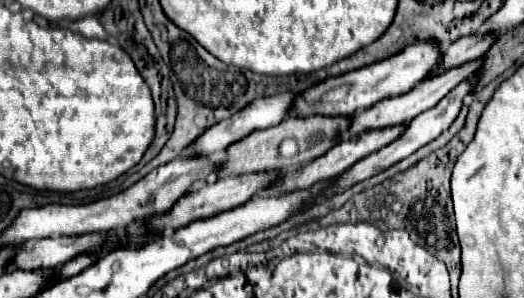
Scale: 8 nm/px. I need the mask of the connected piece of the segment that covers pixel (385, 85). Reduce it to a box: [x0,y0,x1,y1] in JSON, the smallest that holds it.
[291,40,443,116]

